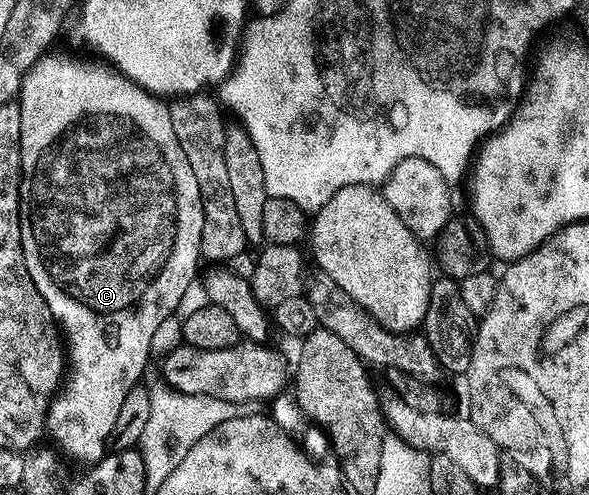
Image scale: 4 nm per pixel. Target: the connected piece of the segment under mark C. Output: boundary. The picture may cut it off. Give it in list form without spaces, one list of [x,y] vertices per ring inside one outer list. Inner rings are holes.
[[[51,54],[41,56],[28,68],[27,73],[21,80],[20,93],[18,95],[18,105],[20,108],[20,243],[22,244],[22,252],[26,260],[26,272],[34,284],[34,288],[38,288],[42,300],[46,300],[46,304],[50,308],[53,318],[56,319],[62,331],[63,341],[66,343],[67,357],[70,359],[70,377],[61,385],[56,397],[48,405],[48,416],[46,419],[47,433],[49,435],[52,433],[52,438],[57,443],[52,442],[68,458],[70,456],[77,458],[80,462],[88,462],[84,464],[95,464],[101,458],[105,457],[106,447],[109,445],[112,433],[114,432],[114,423],[118,420],[118,412],[126,400],[126,392],[130,392],[130,388],[137,386],[141,379],[143,379],[140,377],[143,376],[144,369],[148,366],[148,358],[150,359],[150,355],[152,354],[150,339],[154,337],[154,331],[157,330],[158,324],[162,324],[162,320],[166,320],[175,315],[176,309],[178,308],[178,300],[186,293],[186,288],[190,288],[190,284],[197,281],[198,274],[196,274],[196,265],[201,265],[202,262],[200,241],[202,240],[202,228],[204,227],[204,209],[202,208],[202,196],[198,188],[198,180],[194,177],[194,171],[190,168],[190,160],[186,160],[186,152],[182,152],[182,144],[178,144],[178,136],[174,136],[174,124],[170,120],[169,107],[167,105],[163,106],[160,103],[163,101],[157,95],[150,93],[148,90],[144,90],[143,87],[126,77],[126,75],[121,74],[119,70],[113,68],[111,65],[103,64],[104,66],[99,66],[96,62],[79,62],[76,58],[59,58],[58,55]]]

